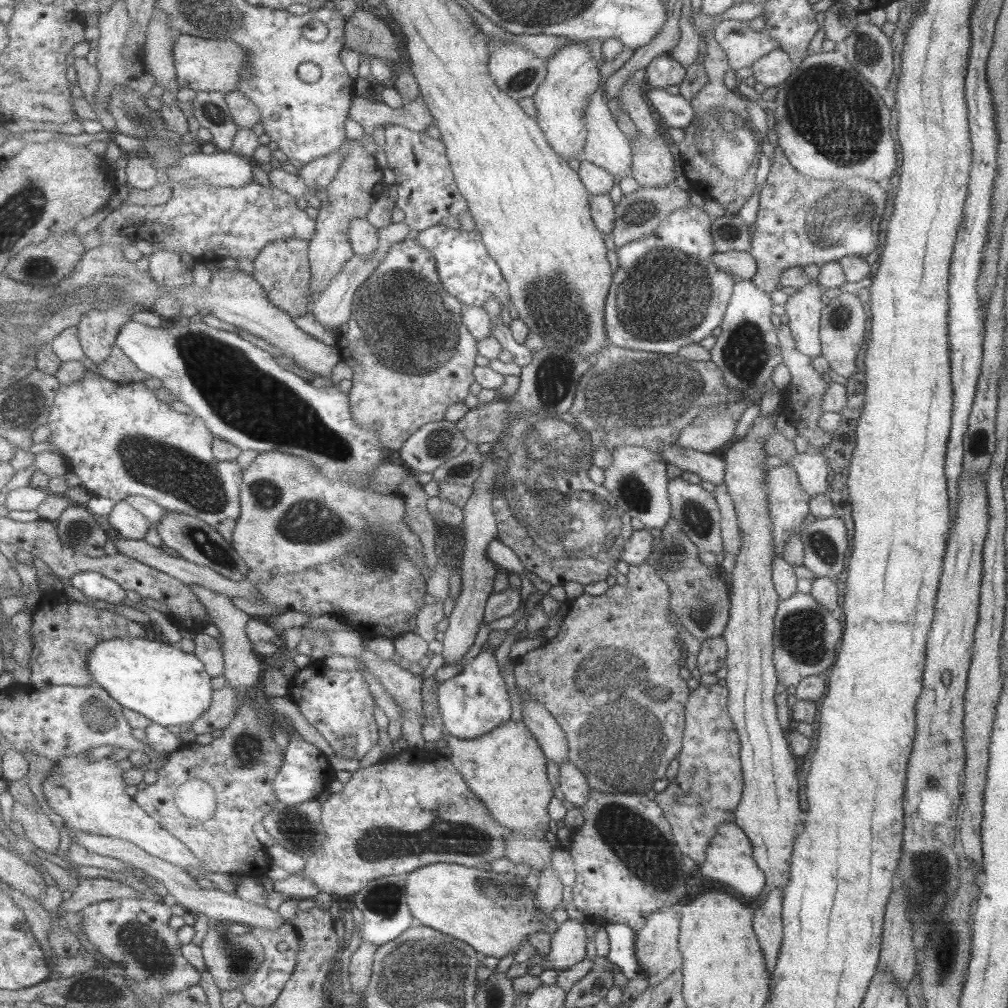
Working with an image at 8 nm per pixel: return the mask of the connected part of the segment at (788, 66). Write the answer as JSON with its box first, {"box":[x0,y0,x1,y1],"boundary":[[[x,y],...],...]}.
{"box":[752,49,794,87],"boundary":[[[774,49],[757,60],[752,66],[752,81],[762,82],[766,87],[780,86],[794,71],[790,55],[782,49]]]}

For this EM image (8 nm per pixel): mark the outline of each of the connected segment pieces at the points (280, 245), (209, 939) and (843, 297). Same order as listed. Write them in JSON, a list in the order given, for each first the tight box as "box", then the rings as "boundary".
[{"box":[254,238,313,318],"boundary":[[[303,238],[278,239],[264,248],[254,261],[255,277],[262,282],[271,301],[294,318],[313,311],[311,286],[313,283],[313,264],[311,263],[311,241]]]},{"box":[201,920,267,991],"boundary":[[[210,920],[207,935],[201,948],[206,957],[209,972],[215,978],[215,983],[221,991],[242,990],[256,979],[258,970],[267,961],[267,950],[262,941],[250,932],[243,935],[228,930],[229,923]]]},{"box":[819,290,866,378],"boundary":[[[845,290],[840,296],[830,299],[828,305],[822,309],[819,335],[822,355],[828,360],[830,369],[844,378],[852,377],[857,370],[856,359],[862,348],[862,342],[866,338],[866,312],[857,293]]]}]

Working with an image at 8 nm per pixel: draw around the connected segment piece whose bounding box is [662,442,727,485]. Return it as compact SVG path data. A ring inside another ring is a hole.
M669 444L663 448L662 456L668 463L681 468L682 471L694 472L702 481L708 480L715 485L725 482L726 461L713 453L684 448L677 444Z

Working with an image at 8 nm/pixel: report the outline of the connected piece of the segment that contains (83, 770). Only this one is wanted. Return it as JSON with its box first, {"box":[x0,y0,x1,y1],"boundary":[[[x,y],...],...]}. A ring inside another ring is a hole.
{"box":[43,753,204,874],"boundary":[[[80,753],[71,757],[57,760],[43,784],[45,796],[49,806],[64,818],[64,822],[77,832],[82,831],[90,835],[117,837],[138,844],[140,848],[153,856],[162,858],[172,864],[184,867],[196,874],[203,872],[204,865],[200,858],[196,857],[191,847],[183,840],[177,838],[171,830],[164,828],[137,800],[135,796],[128,794],[128,782],[126,782],[126,770],[120,766],[120,761],[112,757],[104,757],[97,761],[88,759],[88,753]]]}

